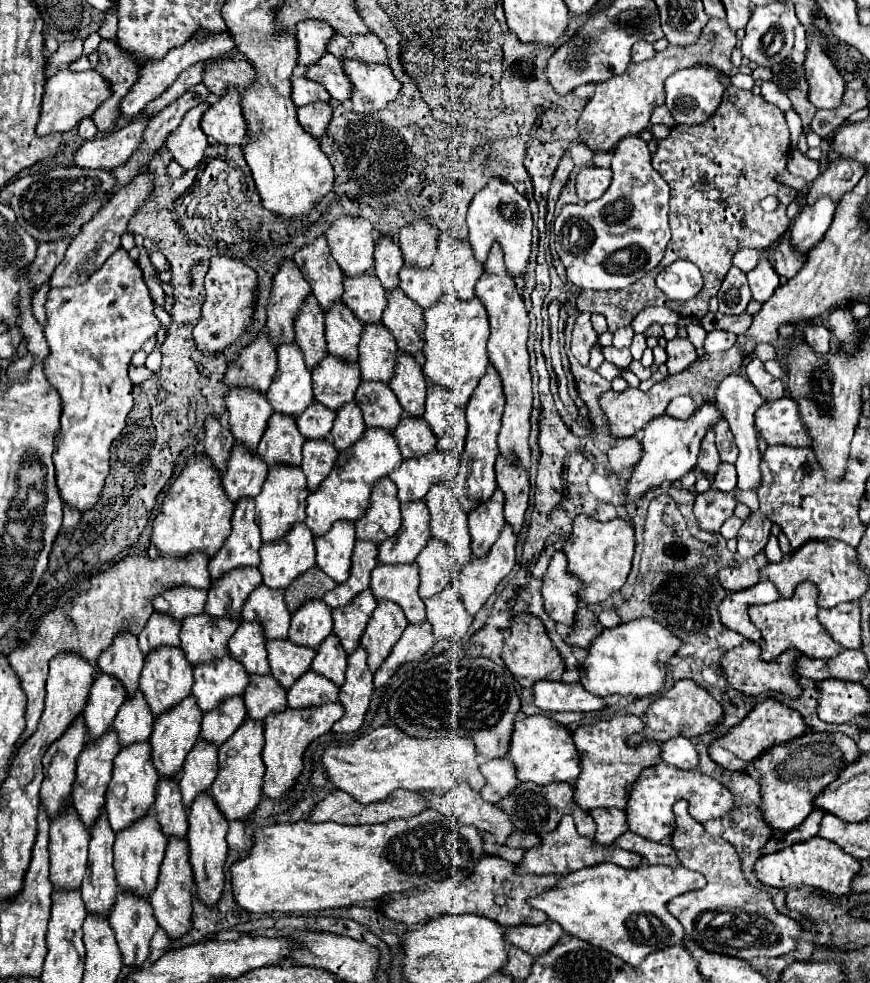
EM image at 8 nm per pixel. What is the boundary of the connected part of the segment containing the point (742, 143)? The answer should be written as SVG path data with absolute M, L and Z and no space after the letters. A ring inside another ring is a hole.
M729 87L723 93L723 101L713 117L701 125L679 125L673 127L667 139L661 139L657 143L657 151L651 155L651 165L659 175L667 181L671 189L671 203L669 203L669 225L673 231L673 237L667 245L667 253L659 265L659 269L653 269L653 273L647 273L641 281L629 285L629 289L617 289L609 293L593 293L593 291L581 291L577 297L577 309L585 313L601 313L607 319L609 331L617 331L621 327L627 327L633 317L645 309L645 307L667 307L677 311L683 317L703 317L709 309L709 299L717 295L717 289L721 287L721 281L725 279L725 273L731 269L731 259L735 251L743 247L757 247L759 251L765 251L775 241L783 237L783 233L789 229L789 217L785 215L787 205L797 197L797 191L777 183L777 175L785 169L789 157L789 129L785 123L785 115L779 107L767 103L761 95L753 95L751 91L743 91L737 87ZM775 195L779 199L779 207L773 213L765 213L759 203L763 197ZM675 259L687 259L693 261L703 277L703 289L697 297L691 301L657 301L655 293L655 275L667 267L667 263Z

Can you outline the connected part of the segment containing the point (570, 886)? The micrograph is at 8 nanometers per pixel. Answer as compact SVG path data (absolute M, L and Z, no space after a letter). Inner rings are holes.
M601 863L601 865L585 867L581 871L575 871L575 873L561 877L555 887L551 887L549 891L545 891L537 897L529 897L527 903L535 909L545 911L547 917L551 921L559 923L567 935L573 935L573 937L583 939L583 941L587 941L587 943L591 943L603 951L609 951L629 965L639 965L649 953L681 943L683 927L667 911L667 901L681 895L681 893L701 889L703 885L705 885L705 877L701 873L689 871L685 867L639 865L635 869L625 869L625 867L619 867L615 863Z

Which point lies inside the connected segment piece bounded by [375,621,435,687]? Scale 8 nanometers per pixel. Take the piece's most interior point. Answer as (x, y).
(417, 639)

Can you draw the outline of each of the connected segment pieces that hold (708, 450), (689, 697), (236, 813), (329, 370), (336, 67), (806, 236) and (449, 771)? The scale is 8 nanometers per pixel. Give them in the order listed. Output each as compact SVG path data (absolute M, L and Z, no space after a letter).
M713 429L707 431L705 439L701 441L701 451L699 451L699 463L697 467L703 469L705 473L717 473L717 465L721 463L719 459L719 453L717 453L717 447L715 447L715 433Z
M683 679L683 681L675 681L669 691L665 691L655 703L647 707L643 721L645 719L647 723L643 735L651 741L667 741L669 737L677 737L677 735L697 737L709 731L711 727L723 721L723 709L703 687L699 687L695 681Z
M247 717L241 729L237 729L237 733L233 733L233 737L229 737L229 741L225 741L225 745L221 745L219 749L219 773L211 785L211 793L221 813L229 821L243 821L261 801L261 785L265 773L265 765L261 759L263 743L263 721L253 721Z
M329 353L313 369L315 401L323 403L333 411L353 401L359 383L361 383L359 365L349 363L341 357L333 357Z
M325 53L315 65L311 65L307 69L307 77L311 81L323 83L325 89L329 91L331 99L335 99L335 101L343 103L351 97L351 85L341 69L341 61L337 57L333 57L331 53Z
M821 195L813 205L803 205L791 227L791 241L797 249L809 251L825 231L829 229L835 213L835 201L829 195Z
M383 725L349 745L327 747L321 763L325 767L327 779L361 805L377 803L395 789L445 793L463 781L469 783L475 791L485 785L479 773L479 759L477 751L473 749L473 741L465 737L417 739L399 733L395 725Z

